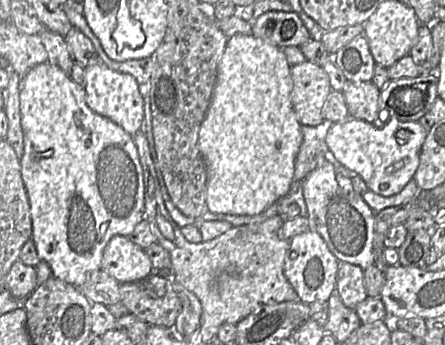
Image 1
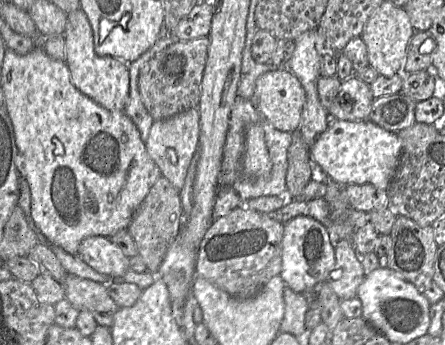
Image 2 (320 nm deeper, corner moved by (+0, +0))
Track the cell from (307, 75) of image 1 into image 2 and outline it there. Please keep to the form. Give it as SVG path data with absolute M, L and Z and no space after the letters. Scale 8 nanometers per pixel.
M288 69L272 70L261 75L249 100L276 130L286 133L298 130L305 92Z

